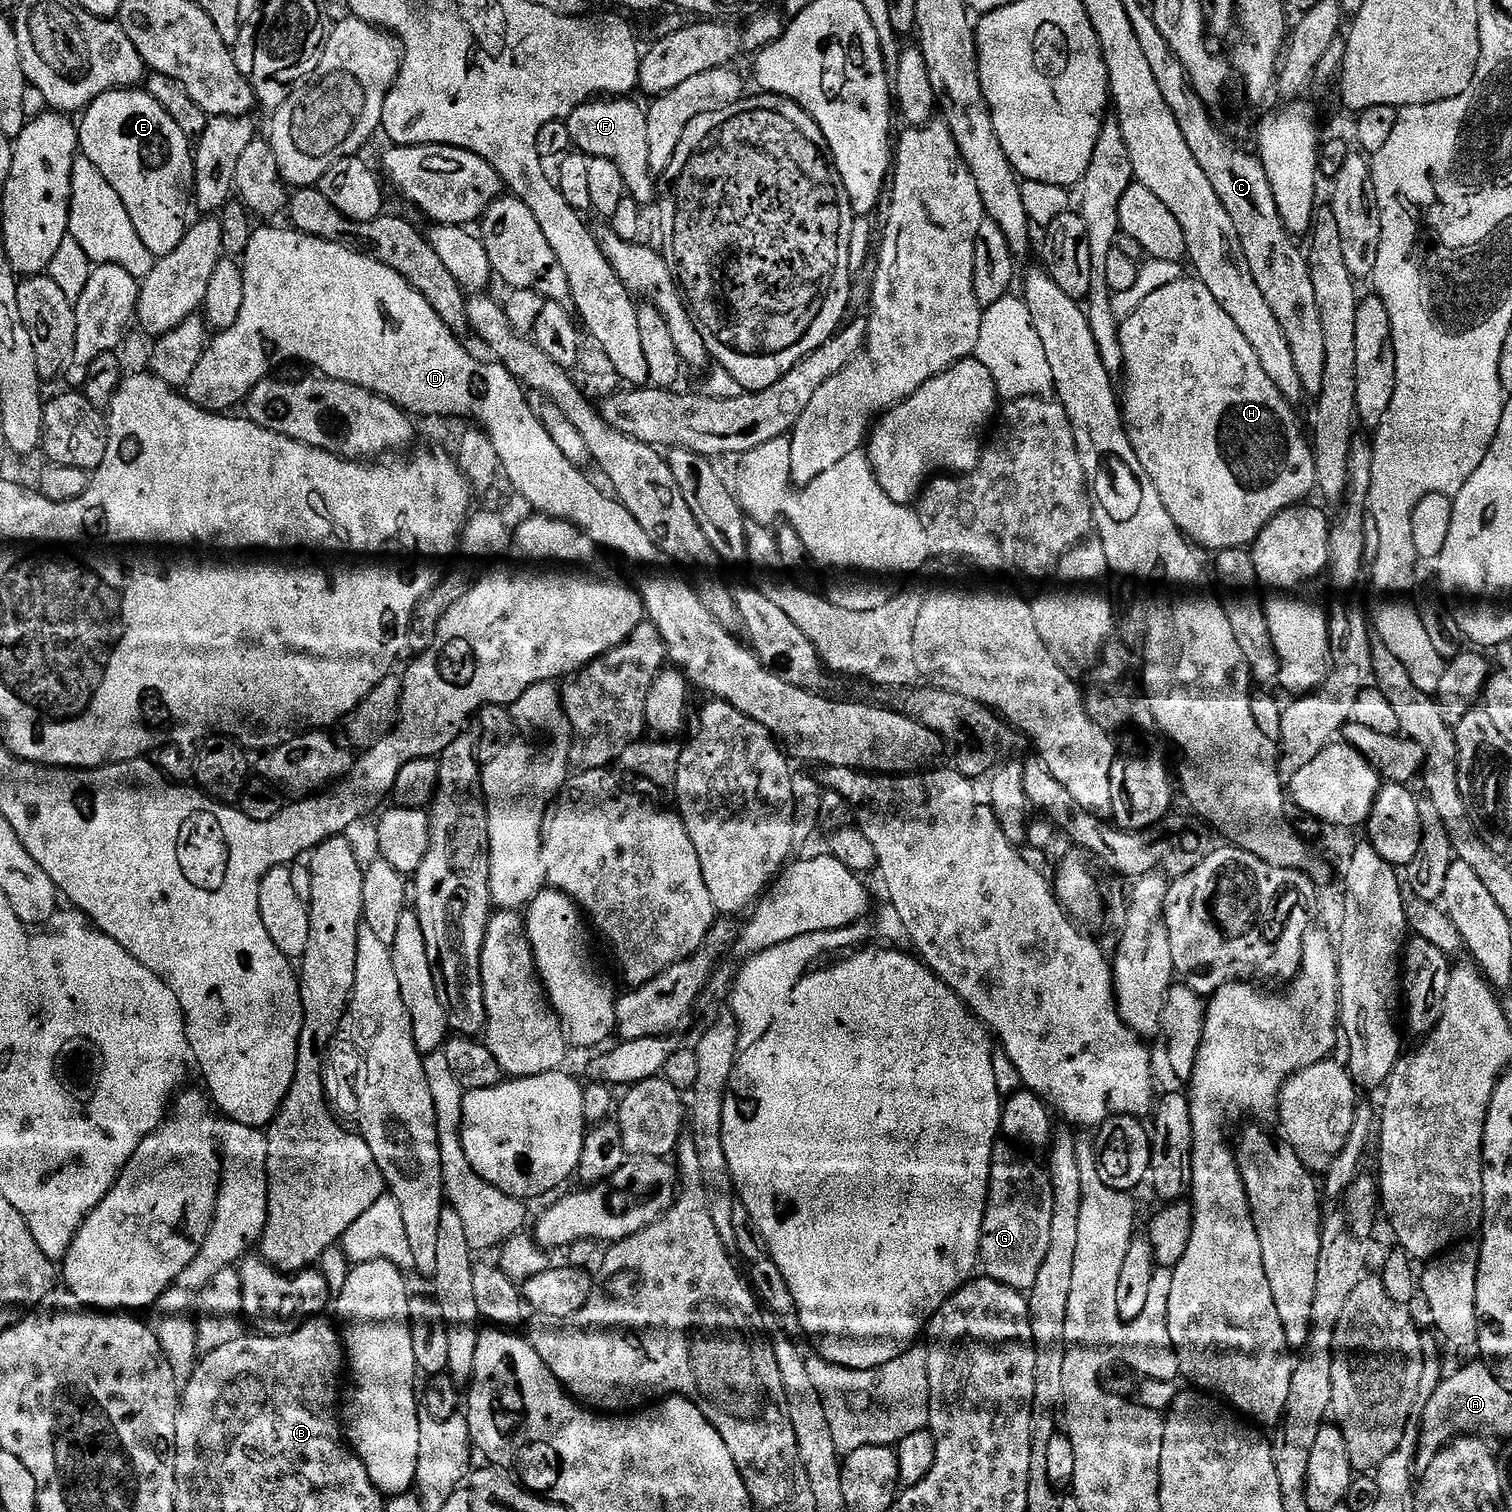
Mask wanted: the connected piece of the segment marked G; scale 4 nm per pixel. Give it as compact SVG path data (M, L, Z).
M997 1142L992 1151L990 1162L990 1182L988 1183L988 1205L984 1211L984 1221L980 1231L980 1264L983 1275L989 1280L996 1280L1027 1293L1042 1270L1042 1261L1046 1250L1050 1250L1050 1222L1054 1218L1054 1190L1043 1163L1035 1164L1031 1155L1025 1154L1011 1142Z

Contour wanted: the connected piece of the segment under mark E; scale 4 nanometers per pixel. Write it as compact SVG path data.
M115 88L112 92L102 93L83 109L80 118L79 151L90 158L90 162L94 162L98 170L102 170L102 178L106 178L110 186L114 186L114 191L118 193L118 198L122 198L122 206L126 206L126 214L130 214L130 222L134 222L134 230L138 230L138 238L142 238L146 250L150 250L157 258L173 252L190 227L188 208L190 212L194 148L186 134L150 93L136 88Z

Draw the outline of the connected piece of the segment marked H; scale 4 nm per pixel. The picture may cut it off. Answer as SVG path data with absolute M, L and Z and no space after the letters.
M1181 278L1178 282L1170 282L1170 286L1162 286L1162 290L1154 290L1134 314L1130 314L1120 325L1120 345L1124 355L1124 392L1122 388L1122 411L1124 427L1128 429L1128 437L1134 446L1134 454L1138 454L1138 462L1150 474L1158 494L1162 498L1162 506L1170 513L1170 518L1178 525L1181 532L1188 537L1193 545L1201 549L1212 548L1248 548L1258 538L1258 534L1282 510L1299 505L1311 492L1317 491L1316 467L1314 454L1309 437L1300 429L1296 421L1296 412L1293 405L1266 378L1266 370L1262 370L1262 362L1258 362L1258 354L1250 347L1250 342L1242 335L1242 330L1234 326L1233 320L1218 306L1214 294L1206 290L1206 286L1199 278Z

